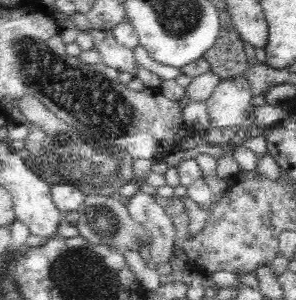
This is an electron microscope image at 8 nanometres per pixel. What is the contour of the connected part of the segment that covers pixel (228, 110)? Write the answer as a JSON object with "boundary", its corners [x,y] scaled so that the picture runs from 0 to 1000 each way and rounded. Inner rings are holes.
{"boundary":[[[821,243],[743,267],[696,333],[713,420],[801,430],[838,397],[828,363],[855,320],[848,280]]]}

